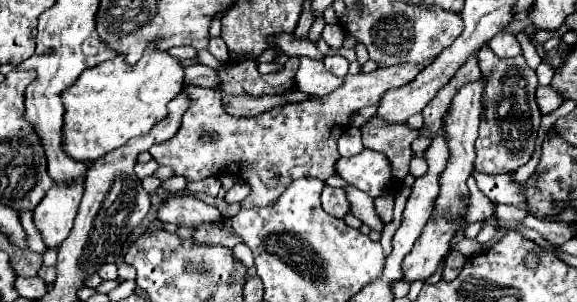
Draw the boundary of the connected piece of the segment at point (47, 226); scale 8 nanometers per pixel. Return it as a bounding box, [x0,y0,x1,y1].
[34,179,84,249]

